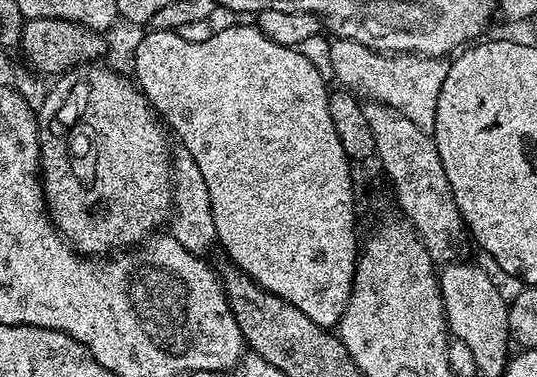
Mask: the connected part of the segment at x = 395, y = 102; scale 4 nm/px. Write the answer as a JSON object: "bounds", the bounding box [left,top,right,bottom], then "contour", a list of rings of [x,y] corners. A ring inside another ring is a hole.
{"bounds":[329,37,448,134],"contour":[[[344,37],[331,41],[329,59],[333,59],[334,80],[351,91],[363,88],[368,98],[393,107],[405,119],[417,123],[421,131],[434,134],[437,99],[445,83],[448,62],[441,57],[421,57],[417,53],[388,55]]]}

